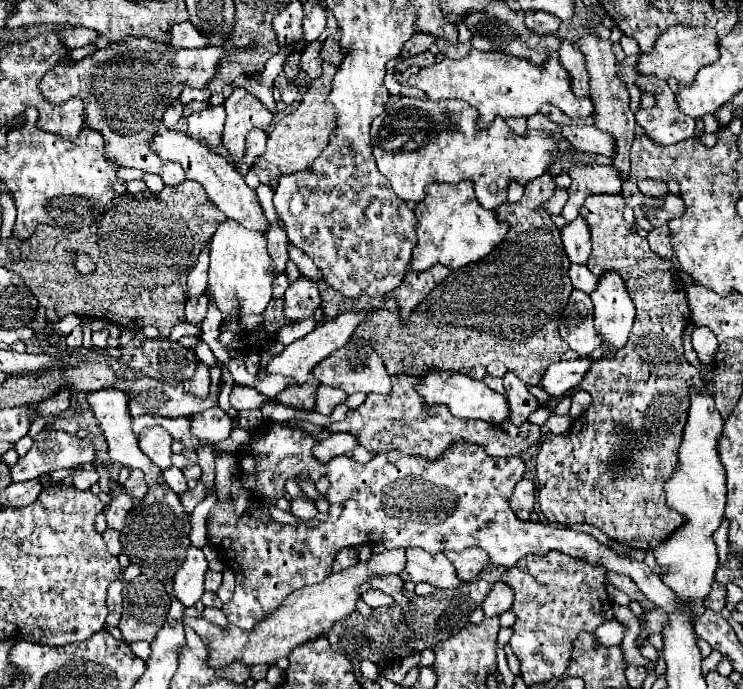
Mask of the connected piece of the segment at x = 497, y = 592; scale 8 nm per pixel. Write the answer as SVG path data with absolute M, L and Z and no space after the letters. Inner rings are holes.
M496 582L482 602L484 614L492 618L492 616L500 616L510 608L512 608L512 588L508 588L504 582Z

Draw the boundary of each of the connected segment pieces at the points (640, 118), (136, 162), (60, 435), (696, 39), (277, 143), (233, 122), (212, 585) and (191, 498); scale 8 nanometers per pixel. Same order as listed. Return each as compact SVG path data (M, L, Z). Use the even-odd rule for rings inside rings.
M676 104L666 110L660 106L638 110L636 122L646 130L648 138L660 144L676 144L684 138L694 136L694 120L690 116L680 116L680 112L676 112Z
M146 36L124 38L110 42L80 62L68 66L58 64L40 80L40 92L50 104L64 104L70 98L84 102L84 128L92 128L104 136L106 160L158 174L164 184L180 184L184 170L175 162L165 161L150 150L150 140L158 132L164 110L180 96L184 86L204 88L216 74L218 60L226 56L224 48L208 46L200 50L174 48L166 42L156 42Z
M42 430L34 436L34 446L24 458L10 466L12 482L34 480L40 474L48 474L56 468L70 468L88 464L94 460L92 442L78 440L74 434L64 430Z
M670 26L666 32L660 34L660 38L656 40L656 46L652 48L652 52L642 54L638 58L638 72L640 74L656 74L662 80L668 78L676 78L678 82L684 80L684 84L692 84L696 72L708 64L714 64L720 56L718 46L716 46L718 38L714 36L714 30L708 28L686 28L686 26Z
M324 62L324 72L320 78L316 78L310 86L310 90L304 94L302 104L280 118L280 122L274 124L274 130L268 136L268 146L264 156L252 166L252 170L258 174L262 184L268 184L272 178L280 174L292 174L298 170L306 170L328 146L330 136L336 130L336 110L332 104L328 104L328 94L332 90L332 80L338 72L336 64Z
M234 88L234 92L224 100L226 106L226 126L222 144L226 146L228 154L234 162L240 162L244 156L244 138L252 128L266 130L274 114L264 108L260 100L248 94L244 88Z
M208 570L208 572L206 572L206 584L204 584L204 588L206 588L206 590L212 590L212 592L218 592L220 584L222 584L222 572Z
M198 482L198 486L196 486L194 490L188 490L186 494L180 496L180 502L182 502L182 506L186 508L186 512L190 514L190 512L194 510L194 506L206 498L206 494L208 494L206 486L204 486L202 482Z

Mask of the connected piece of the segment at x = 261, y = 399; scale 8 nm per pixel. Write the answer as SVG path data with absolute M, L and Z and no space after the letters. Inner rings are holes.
M236 384L230 394L230 404L238 410L260 410L268 402L270 398L266 394L260 394L256 388L240 386L240 384Z

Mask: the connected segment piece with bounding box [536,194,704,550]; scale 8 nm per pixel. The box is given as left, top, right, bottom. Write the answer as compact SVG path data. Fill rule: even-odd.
M612 194L588 196L580 208L592 236L592 256L588 268L598 279L605 272L616 272L626 284L626 290L636 306L636 320L628 344L612 356L596 360L580 388L592 396L586 414L572 422L570 434L548 434L536 456L538 476L538 504L544 518L552 524L592 524L600 528L610 540L630 548L652 550L676 530L684 518L670 508L664 508L664 480L676 466L676 448L682 442L682 430L690 408L690 390L702 390L702 378L684 358L682 334L690 322L690 308L686 302L684 284L672 262L652 256L646 238L634 236L630 224L622 216L624 198Z

